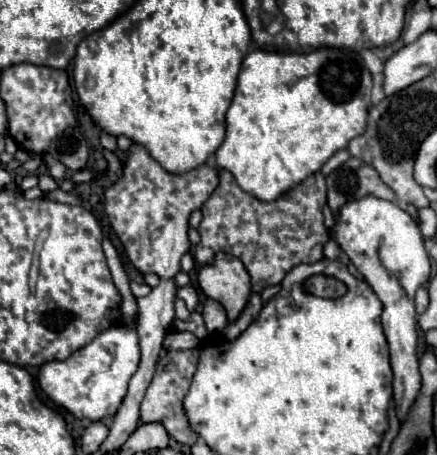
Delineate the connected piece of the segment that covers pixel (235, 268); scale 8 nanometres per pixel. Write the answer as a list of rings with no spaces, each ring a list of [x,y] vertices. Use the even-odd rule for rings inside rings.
[[[217,254],[213,264],[199,270],[197,282],[205,296],[223,304],[229,322],[239,318],[251,294],[251,278],[239,258],[233,258],[231,254]]]

